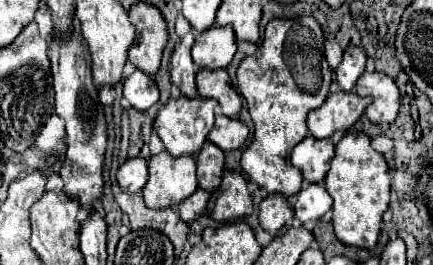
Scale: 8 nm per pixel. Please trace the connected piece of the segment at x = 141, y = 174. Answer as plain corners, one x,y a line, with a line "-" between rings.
141,157
127,159
117,171
117,183
127,193
139,193
147,183
147,161

